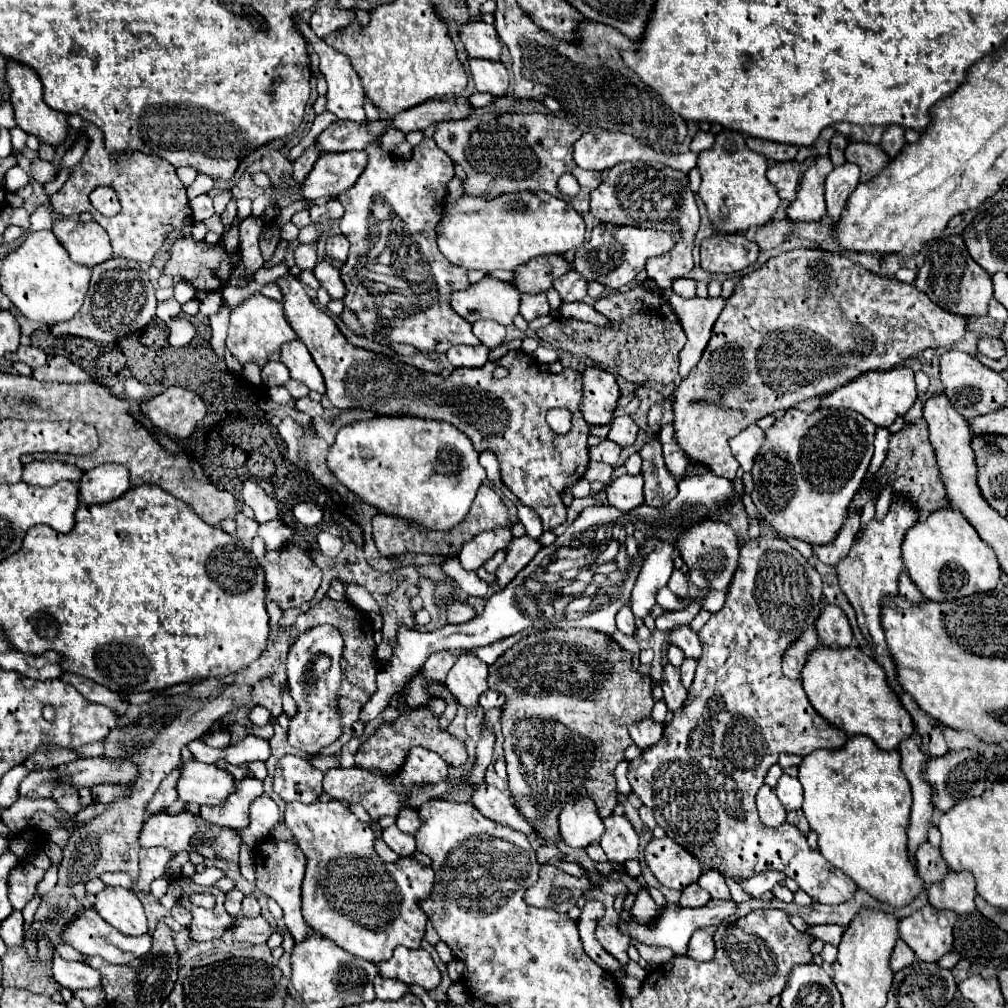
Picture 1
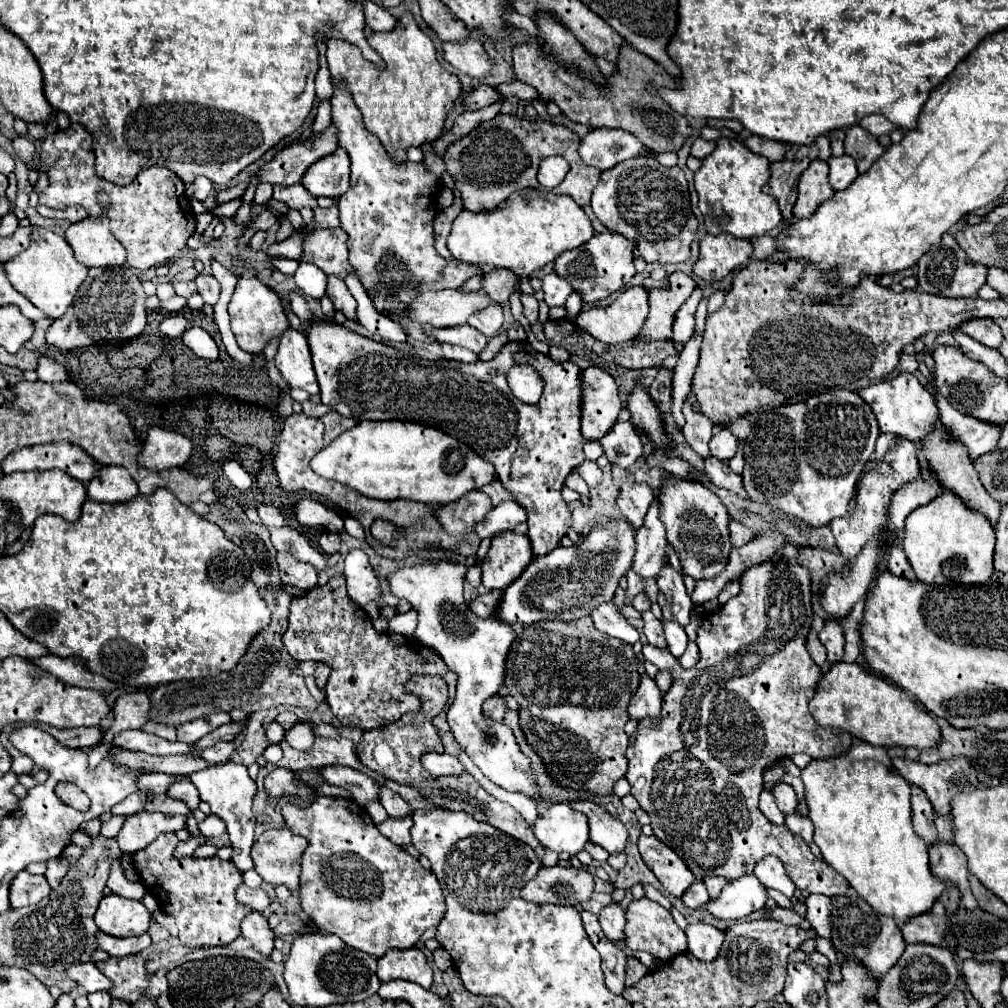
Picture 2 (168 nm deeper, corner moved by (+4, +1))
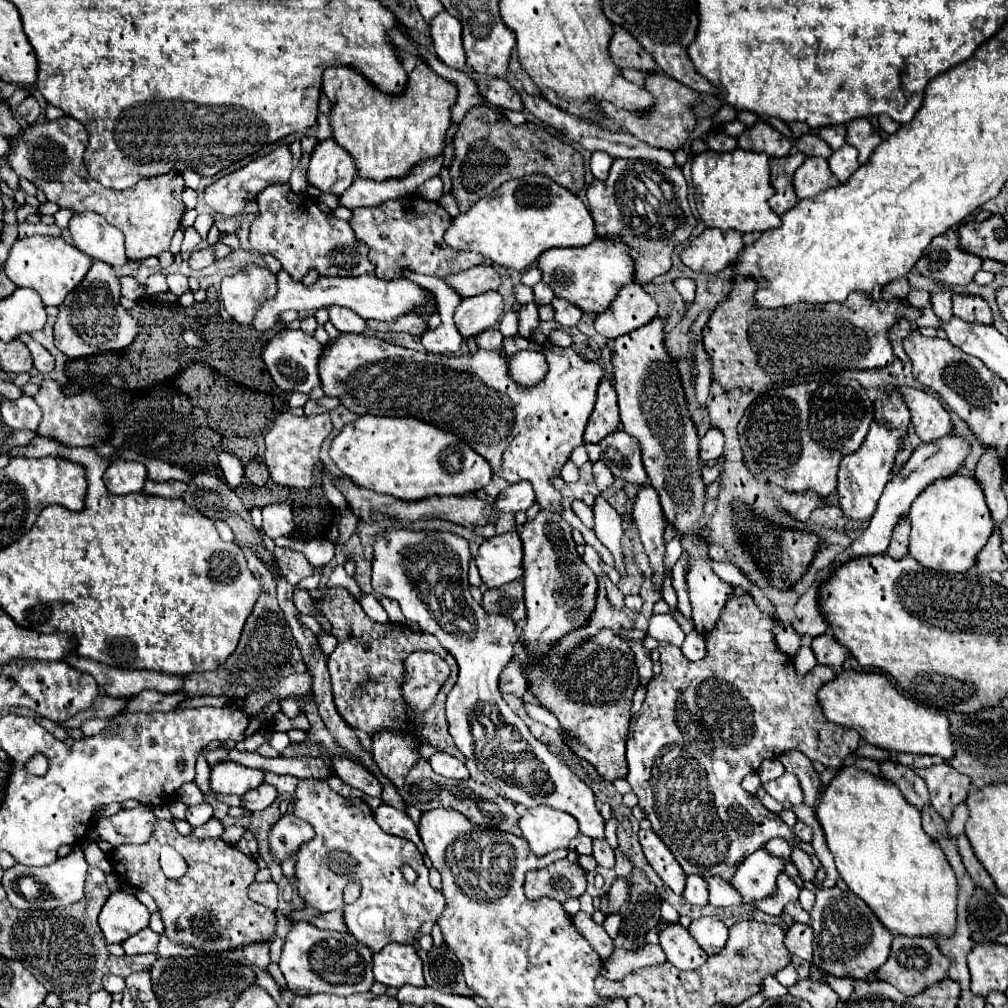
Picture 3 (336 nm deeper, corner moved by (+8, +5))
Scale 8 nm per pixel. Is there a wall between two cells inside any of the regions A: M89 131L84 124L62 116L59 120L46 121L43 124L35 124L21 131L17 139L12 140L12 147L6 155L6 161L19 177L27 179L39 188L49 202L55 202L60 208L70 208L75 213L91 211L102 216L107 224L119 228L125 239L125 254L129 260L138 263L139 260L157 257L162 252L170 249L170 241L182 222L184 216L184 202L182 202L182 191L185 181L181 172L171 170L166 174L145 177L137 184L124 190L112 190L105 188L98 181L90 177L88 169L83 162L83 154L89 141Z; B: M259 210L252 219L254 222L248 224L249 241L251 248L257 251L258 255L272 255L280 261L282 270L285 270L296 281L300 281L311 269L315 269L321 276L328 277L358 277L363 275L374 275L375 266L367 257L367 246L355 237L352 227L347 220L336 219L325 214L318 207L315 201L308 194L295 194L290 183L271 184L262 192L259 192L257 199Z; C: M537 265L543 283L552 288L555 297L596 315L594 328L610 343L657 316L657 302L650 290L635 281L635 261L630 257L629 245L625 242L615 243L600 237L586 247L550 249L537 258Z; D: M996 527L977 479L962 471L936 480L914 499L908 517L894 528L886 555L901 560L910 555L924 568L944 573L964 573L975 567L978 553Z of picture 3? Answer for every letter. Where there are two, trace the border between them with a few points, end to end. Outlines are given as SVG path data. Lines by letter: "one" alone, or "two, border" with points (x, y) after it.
A: one
B: one
C: two, border (634, 281), (626, 283), (617, 292), (605, 310), (596, 315)
D: two, border (907, 517), (910, 526), (907, 554)

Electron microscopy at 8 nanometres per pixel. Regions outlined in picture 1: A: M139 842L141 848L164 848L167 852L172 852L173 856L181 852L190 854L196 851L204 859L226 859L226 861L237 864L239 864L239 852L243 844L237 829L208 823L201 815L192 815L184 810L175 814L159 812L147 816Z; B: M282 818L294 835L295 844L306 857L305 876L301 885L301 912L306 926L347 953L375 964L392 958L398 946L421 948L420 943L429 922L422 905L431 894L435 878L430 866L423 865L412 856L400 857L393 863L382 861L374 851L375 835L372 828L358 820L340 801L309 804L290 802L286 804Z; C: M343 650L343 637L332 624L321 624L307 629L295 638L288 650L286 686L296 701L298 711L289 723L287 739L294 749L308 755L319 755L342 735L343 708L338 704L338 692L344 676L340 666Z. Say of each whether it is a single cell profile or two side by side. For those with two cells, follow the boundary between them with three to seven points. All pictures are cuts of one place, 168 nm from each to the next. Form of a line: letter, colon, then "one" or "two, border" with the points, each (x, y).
A: one
B: one
C: one

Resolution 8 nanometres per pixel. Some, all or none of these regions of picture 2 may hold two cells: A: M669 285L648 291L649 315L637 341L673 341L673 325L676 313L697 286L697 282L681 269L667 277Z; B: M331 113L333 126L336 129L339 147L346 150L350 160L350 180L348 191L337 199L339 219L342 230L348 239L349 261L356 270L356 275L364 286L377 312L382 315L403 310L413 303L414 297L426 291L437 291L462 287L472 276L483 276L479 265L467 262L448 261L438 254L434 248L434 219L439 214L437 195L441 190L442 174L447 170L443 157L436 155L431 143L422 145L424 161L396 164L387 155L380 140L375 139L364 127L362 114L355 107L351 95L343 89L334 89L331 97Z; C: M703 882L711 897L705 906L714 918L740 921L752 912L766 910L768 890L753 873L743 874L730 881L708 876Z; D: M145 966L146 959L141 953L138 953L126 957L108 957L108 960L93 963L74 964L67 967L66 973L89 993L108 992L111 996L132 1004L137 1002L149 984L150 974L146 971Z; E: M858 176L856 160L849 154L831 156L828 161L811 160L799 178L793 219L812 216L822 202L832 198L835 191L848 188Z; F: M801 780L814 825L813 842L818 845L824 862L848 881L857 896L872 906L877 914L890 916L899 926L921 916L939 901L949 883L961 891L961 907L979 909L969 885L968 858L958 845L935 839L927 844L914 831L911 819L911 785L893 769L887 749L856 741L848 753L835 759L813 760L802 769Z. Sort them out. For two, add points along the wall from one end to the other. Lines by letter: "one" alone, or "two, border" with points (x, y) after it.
A: one
B: one
C: two, border (728, 881), (717, 897), (711, 899)
D: two, border (94, 962), (113, 983), (109, 993)
E: two, border (827, 161), (829, 184), (835, 190)
F: two, border (929, 845), (927, 851), (930, 870), (947, 884)

